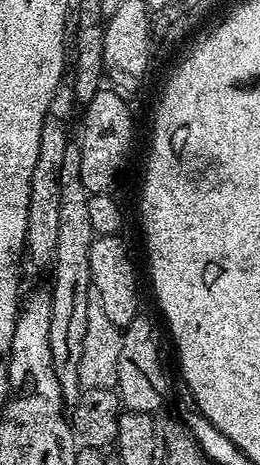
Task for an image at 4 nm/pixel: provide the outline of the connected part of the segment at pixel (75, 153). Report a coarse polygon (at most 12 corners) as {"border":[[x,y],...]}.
{"border":[[81,145],[60,164],[50,347],[62,401],[82,395],[80,358],[96,237]]}

